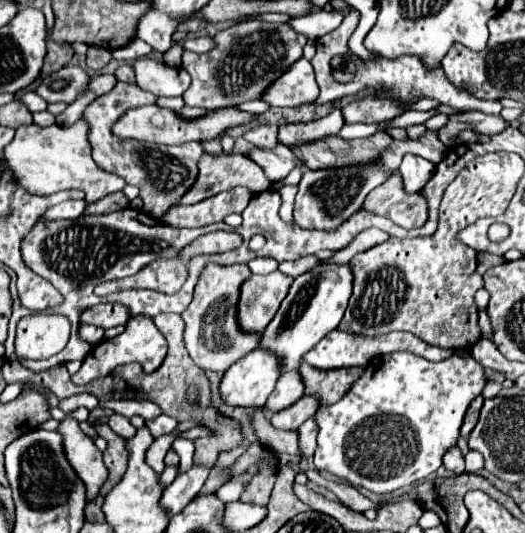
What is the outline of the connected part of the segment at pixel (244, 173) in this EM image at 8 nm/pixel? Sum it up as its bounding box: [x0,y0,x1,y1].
[179,153,271,205]

